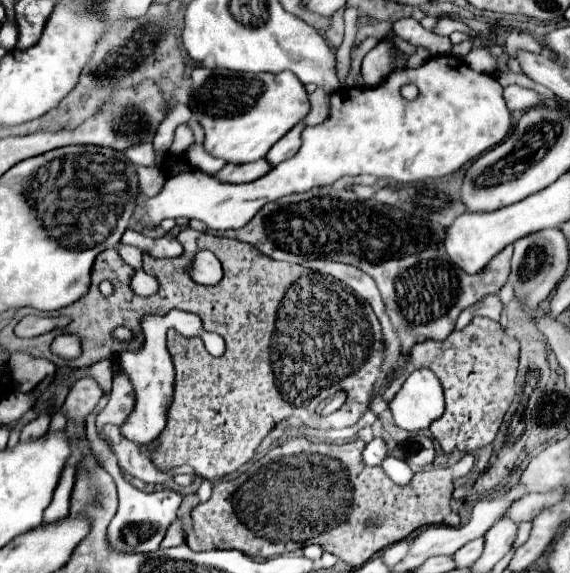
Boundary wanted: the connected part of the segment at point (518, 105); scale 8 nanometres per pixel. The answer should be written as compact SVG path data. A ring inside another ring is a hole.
M507 86L505 88L505 100L507 100L507 108L511 112L525 112L527 108L535 108L535 106L541 106L543 98L535 92L535 90L529 90L529 88L521 88L521 86Z

